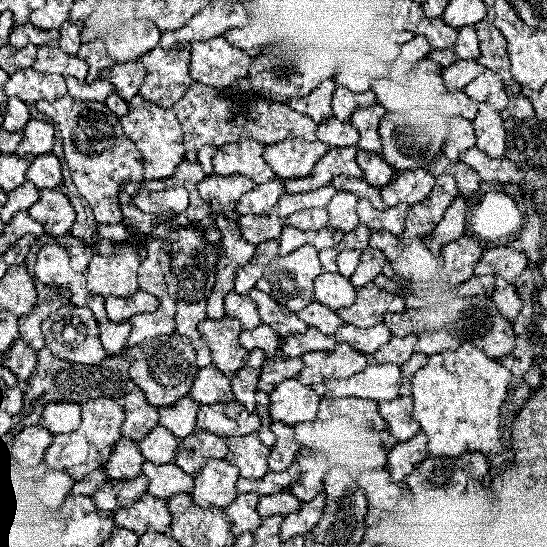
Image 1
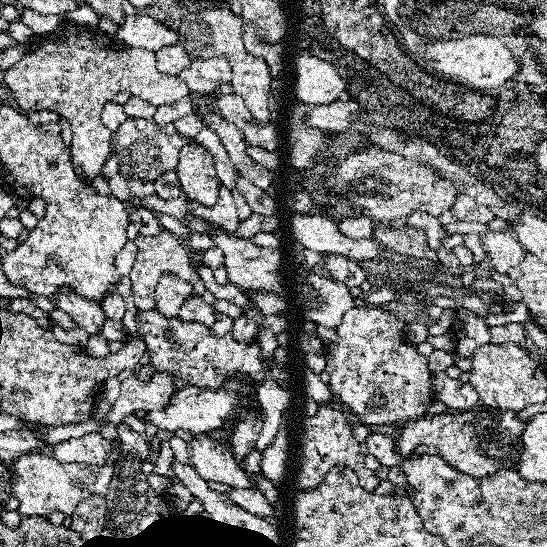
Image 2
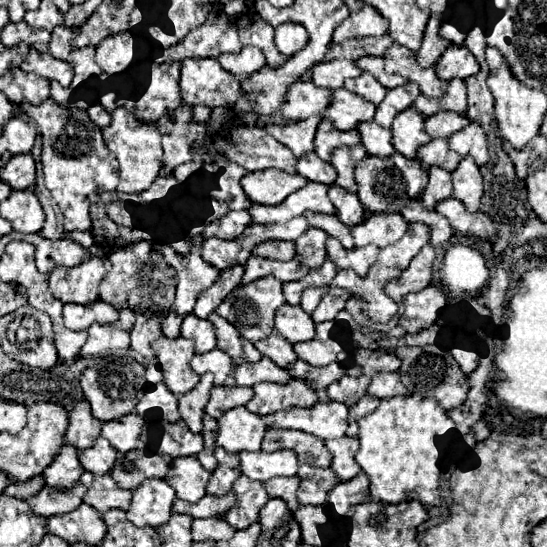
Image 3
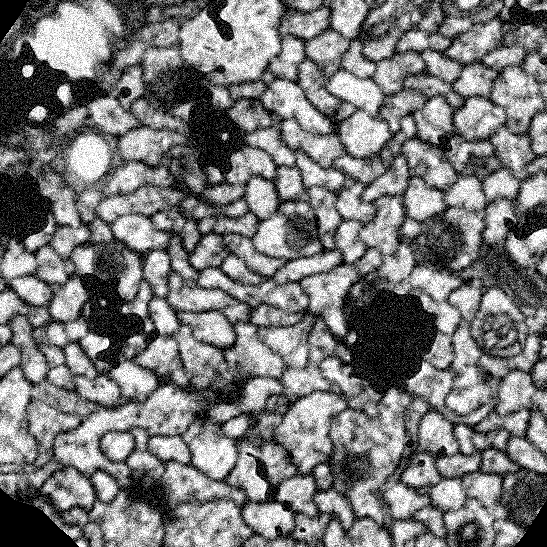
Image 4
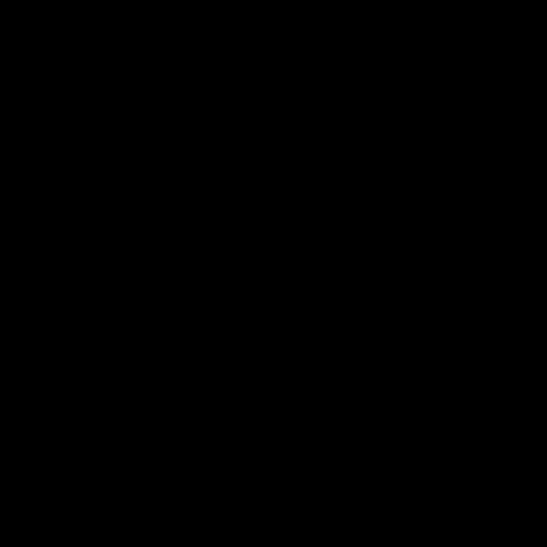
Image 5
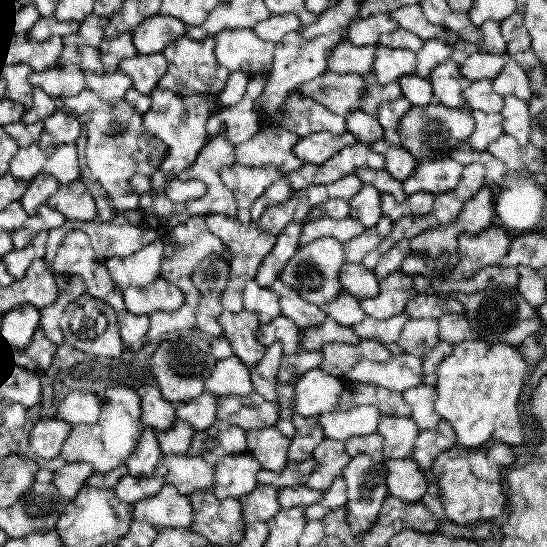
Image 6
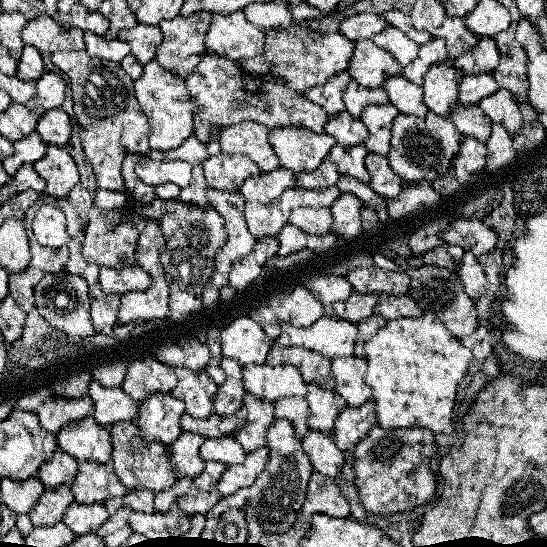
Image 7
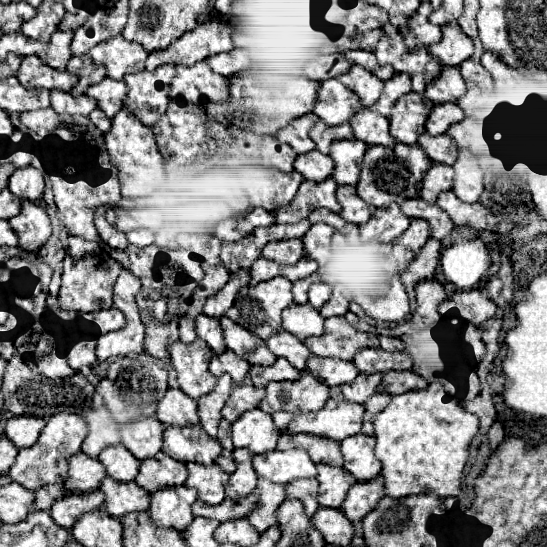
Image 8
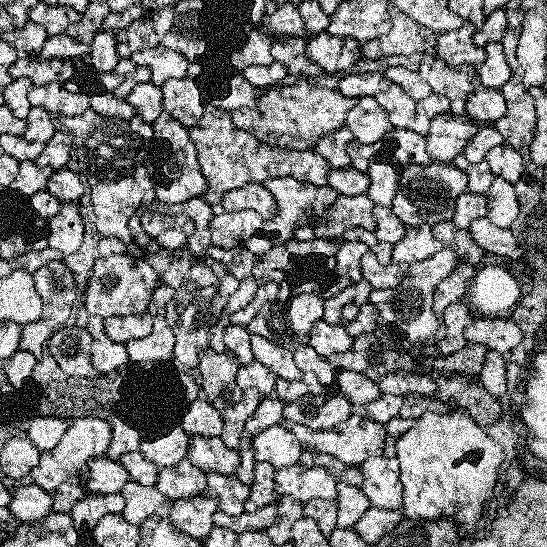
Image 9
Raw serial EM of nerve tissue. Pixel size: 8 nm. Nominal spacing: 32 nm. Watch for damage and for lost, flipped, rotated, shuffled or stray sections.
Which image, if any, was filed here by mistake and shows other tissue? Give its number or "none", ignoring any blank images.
2

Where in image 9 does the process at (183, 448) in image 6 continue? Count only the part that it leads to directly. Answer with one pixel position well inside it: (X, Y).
(146, 473)

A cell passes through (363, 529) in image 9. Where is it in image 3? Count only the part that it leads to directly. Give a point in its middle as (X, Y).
(347, 494)

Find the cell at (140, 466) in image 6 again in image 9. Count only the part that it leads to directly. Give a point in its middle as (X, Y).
(107, 477)

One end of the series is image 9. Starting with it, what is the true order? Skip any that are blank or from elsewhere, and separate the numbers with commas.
9, 8, 7, 1, 3, 4, 6

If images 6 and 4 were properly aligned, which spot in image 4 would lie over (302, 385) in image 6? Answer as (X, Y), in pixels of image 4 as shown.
(369, 149)

